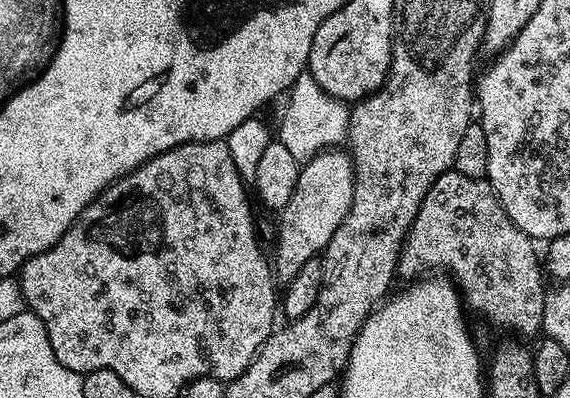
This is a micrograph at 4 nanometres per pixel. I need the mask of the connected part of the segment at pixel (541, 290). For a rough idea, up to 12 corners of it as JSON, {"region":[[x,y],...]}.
{"region":[[486,179],[433,182],[397,272],[531,336],[545,272]]}

